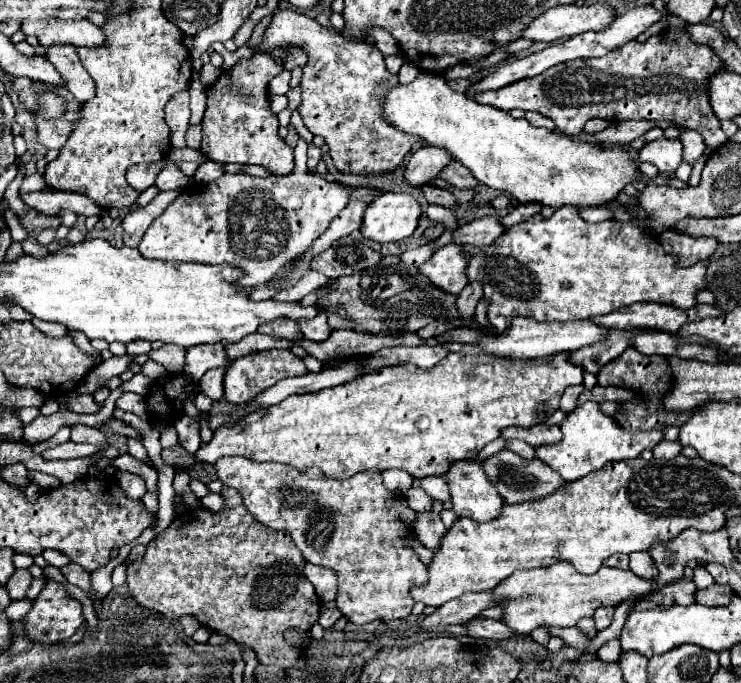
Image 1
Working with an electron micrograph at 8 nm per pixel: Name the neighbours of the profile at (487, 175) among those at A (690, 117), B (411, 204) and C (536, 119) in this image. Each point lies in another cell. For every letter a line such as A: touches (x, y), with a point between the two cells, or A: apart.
A: touches (489, 105)
B: apart
C: touches (539, 126)

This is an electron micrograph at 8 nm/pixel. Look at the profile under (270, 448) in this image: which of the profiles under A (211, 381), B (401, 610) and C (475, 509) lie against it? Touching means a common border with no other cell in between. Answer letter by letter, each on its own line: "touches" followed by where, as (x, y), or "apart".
A: apart
B: touches (296, 467)
C: touches (457, 462)

